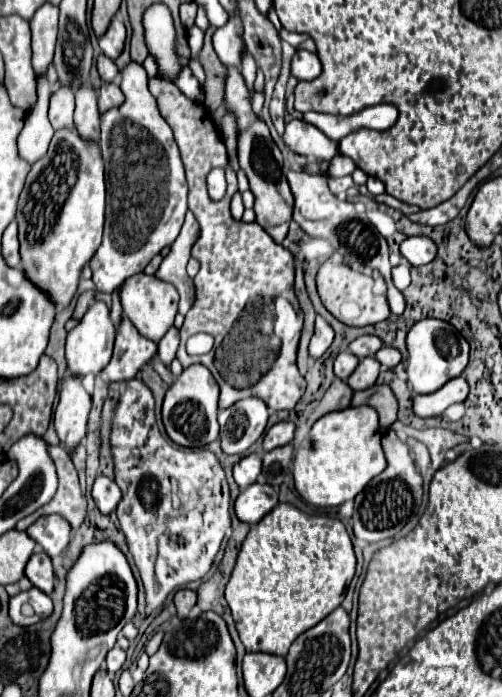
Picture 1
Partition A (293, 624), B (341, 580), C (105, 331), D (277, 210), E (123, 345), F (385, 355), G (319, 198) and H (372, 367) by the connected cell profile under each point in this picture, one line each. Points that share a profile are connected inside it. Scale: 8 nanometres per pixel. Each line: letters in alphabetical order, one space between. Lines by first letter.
A B
C
D
E
F
G
H

